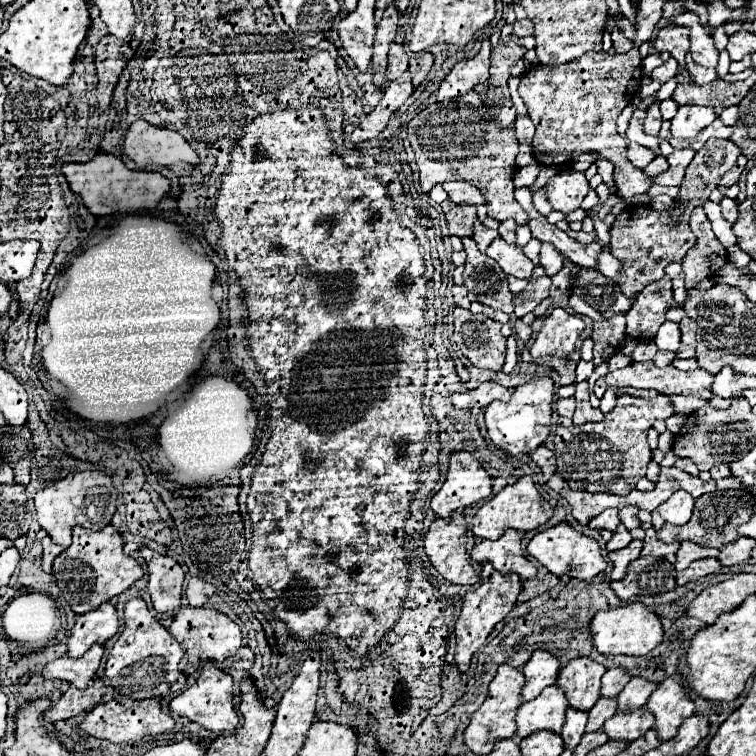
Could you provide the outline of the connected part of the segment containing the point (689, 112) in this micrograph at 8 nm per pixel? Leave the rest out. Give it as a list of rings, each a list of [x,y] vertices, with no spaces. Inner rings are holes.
[[[681,105],[671,119],[671,135],[677,139],[695,139],[695,135],[717,119],[715,109],[701,105]]]

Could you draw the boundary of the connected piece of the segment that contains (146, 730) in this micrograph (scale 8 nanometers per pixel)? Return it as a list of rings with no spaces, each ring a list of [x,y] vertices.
[[[115,697],[107,703],[99,703],[95,709],[91,709],[87,713],[85,721],[81,723],[81,729],[87,735],[101,737],[111,743],[123,743],[123,741],[139,741],[145,735],[169,733],[173,729],[173,725],[175,725],[173,717],[163,711],[161,699],[157,699],[157,697],[149,697],[149,699],[141,699],[141,701],[135,701],[131,697],[127,697],[127,699],[123,697],[117,701],[117,697]]]

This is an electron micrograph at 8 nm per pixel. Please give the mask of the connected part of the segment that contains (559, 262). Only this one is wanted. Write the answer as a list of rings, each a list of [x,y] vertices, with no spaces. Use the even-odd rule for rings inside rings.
[[[543,243],[541,245],[541,253],[539,253],[539,263],[545,267],[547,275],[553,277],[561,267],[563,267],[563,255],[557,253],[557,249],[553,249],[551,243]]]

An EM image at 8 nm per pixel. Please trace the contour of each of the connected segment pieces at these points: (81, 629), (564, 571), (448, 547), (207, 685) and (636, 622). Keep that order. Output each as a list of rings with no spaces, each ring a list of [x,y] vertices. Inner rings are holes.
[[[111,601],[103,603],[99,609],[77,615],[75,627],[67,641],[67,655],[81,657],[93,643],[105,643],[119,629],[119,615]]]
[[[557,523],[555,527],[549,527],[545,531],[539,531],[527,545],[527,553],[533,555],[543,567],[547,567],[547,571],[551,571],[553,575],[561,577],[561,575],[569,575],[569,577],[577,577],[577,579],[593,579],[597,573],[601,573],[607,563],[601,555],[601,547],[599,543],[589,537],[583,535],[581,531],[575,531],[569,523]]]
[[[463,515],[451,519],[435,519],[423,539],[423,547],[433,567],[449,581],[459,585],[473,585],[479,575],[467,559],[467,527]]]
[[[213,663],[203,665],[201,675],[195,681],[195,685],[191,685],[181,695],[177,695],[169,703],[169,709],[177,715],[189,717],[191,721],[199,723],[201,727],[205,727],[209,731],[235,731],[239,725],[239,717],[233,707],[233,679],[231,679],[231,675],[217,669]]]
[[[639,601],[629,603],[625,607],[595,613],[589,629],[593,635],[595,649],[603,655],[647,655],[653,647],[657,647],[663,641],[659,617]]]

